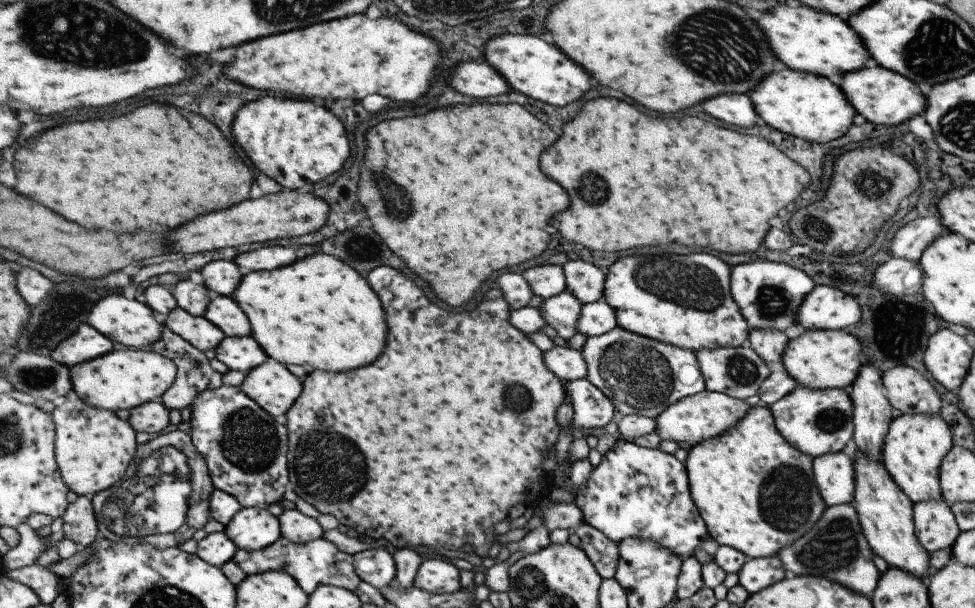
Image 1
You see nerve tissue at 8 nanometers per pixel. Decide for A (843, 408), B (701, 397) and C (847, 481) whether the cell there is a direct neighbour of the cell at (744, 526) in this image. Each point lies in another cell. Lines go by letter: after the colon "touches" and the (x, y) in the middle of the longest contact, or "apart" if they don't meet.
A: touches (782, 436)
B: touches (722, 431)
C: touches (816, 485)

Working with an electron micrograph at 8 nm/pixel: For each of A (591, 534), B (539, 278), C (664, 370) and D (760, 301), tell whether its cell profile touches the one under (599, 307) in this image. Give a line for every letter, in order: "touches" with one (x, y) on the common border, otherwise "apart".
A: apart
B: apart
C: touches (601, 333)
D: apart

